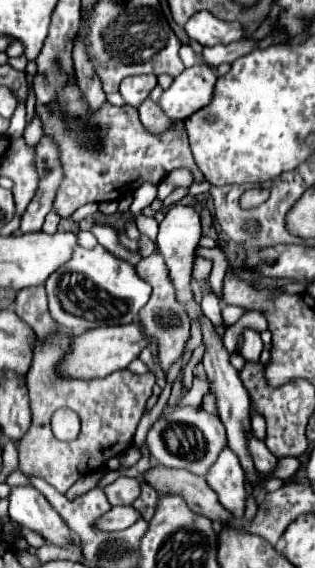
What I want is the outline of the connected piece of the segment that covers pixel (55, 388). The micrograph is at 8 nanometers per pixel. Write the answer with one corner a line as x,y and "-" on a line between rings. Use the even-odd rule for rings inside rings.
60,327
58,331
46,335
46,339
38,339
32,343
32,367
26,375
26,387
28,387
28,397
30,397
30,409
32,409
32,425
30,431
24,435
24,439
18,443
18,453
20,453
20,471
26,475
36,475
42,477
44,481
48,481
52,487
56,487
60,493
66,493
80,477
104,467
108,463
108,459
126,453
132,447
132,437
136,433
138,421
146,411
146,401
152,395
152,387
156,383
152,373
146,375
134,375
132,371
124,369
124,371
116,371
104,379
72,379
72,377
64,377
60,373
60,363
66,359
66,355
70,353
70,345
74,335
64,331
66,327
-
60,407
68,407
72,411
76,411
82,419
82,431
78,435
78,439
74,441
58,441
52,431
50,431
50,417
56,409

